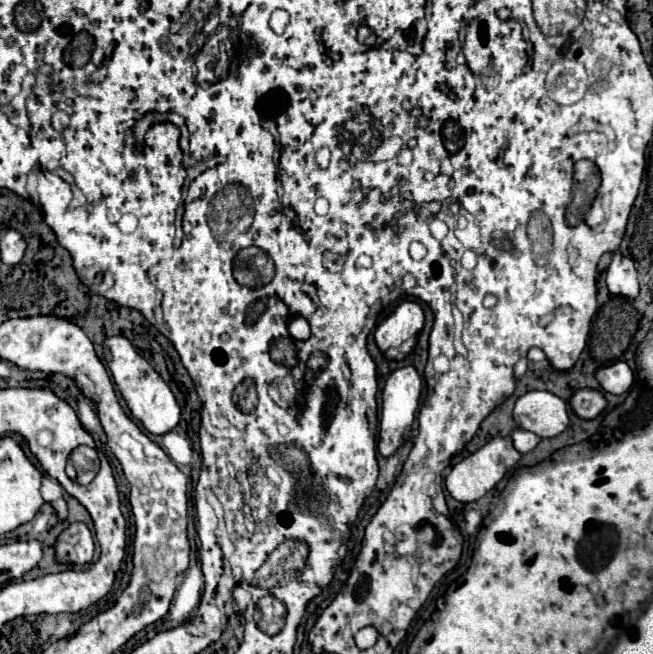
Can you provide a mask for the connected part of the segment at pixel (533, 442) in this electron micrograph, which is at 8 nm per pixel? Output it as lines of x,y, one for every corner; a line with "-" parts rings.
515,429
515,437
513,437
513,445
519,453
529,453
537,447
537,443
541,441
541,437
537,437
535,433
531,431
525,431
525,429

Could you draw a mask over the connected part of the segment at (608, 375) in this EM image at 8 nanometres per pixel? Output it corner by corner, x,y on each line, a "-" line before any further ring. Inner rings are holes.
617,361
609,367
597,369
597,381
605,391
621,395
621,393
627,393
633,385
633,371
625,361

